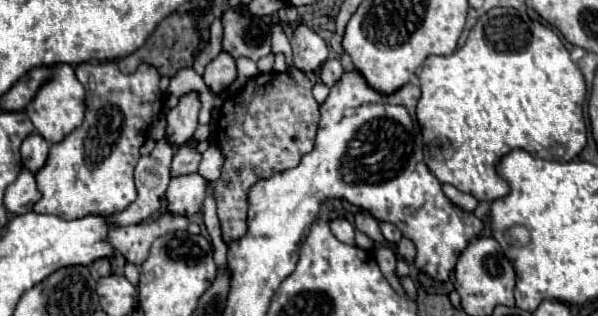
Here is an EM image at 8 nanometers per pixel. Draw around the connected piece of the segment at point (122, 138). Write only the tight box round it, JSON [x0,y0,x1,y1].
[35,62,163,218]

